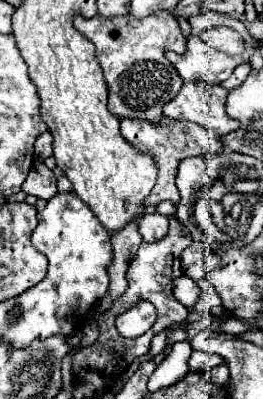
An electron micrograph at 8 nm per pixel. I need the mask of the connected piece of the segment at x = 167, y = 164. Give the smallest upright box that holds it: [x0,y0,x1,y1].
[121,116,221,206]

